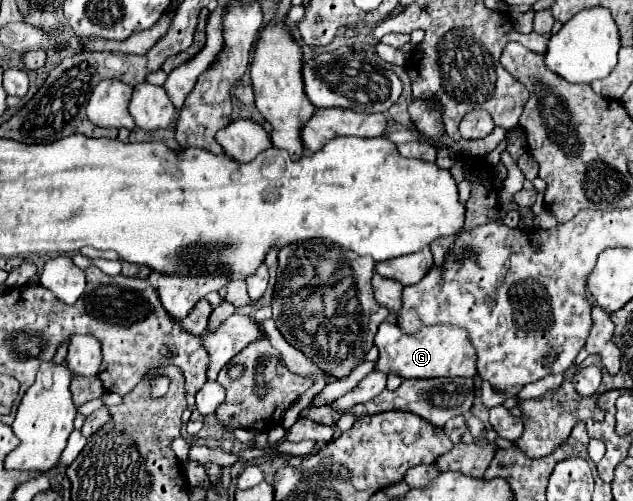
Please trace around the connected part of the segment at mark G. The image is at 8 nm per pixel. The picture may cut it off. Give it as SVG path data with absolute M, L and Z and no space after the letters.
M384 321L378 327L374 345L378 347L378 359L374 371L396 373L402 379L432 379L432 377L474 377L476 353L468 339L468 333L460 327L424 327L414 335L406 335L396 323Z

